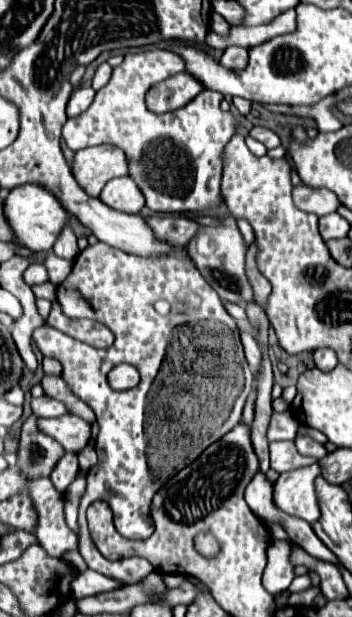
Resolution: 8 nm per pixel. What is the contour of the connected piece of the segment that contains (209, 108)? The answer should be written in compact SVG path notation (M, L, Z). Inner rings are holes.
M146 50L138 54L126 54L124 62L112 70L110 82L96 92L90 108L78 118L70 118L62 128L62 138L70 150L80 150L98 144L114 144L124 150L128 158L128 176L142 188L144 198L152 212L192 212L192 206L212 208L222 202L220 186L222 178L222 152L225 145L235 134L235 118L231 112L221 109L222 94L212 90L202 90L184 108L164 114L154 114L146 108L144 94L150 86L178 74L184 70L184 62L178 54L168 50Z

